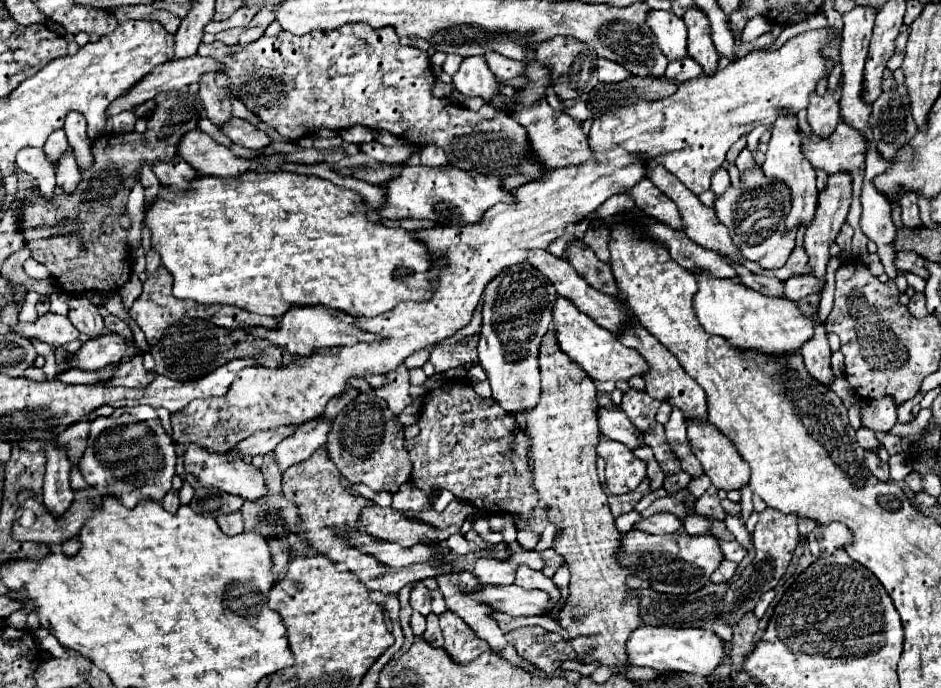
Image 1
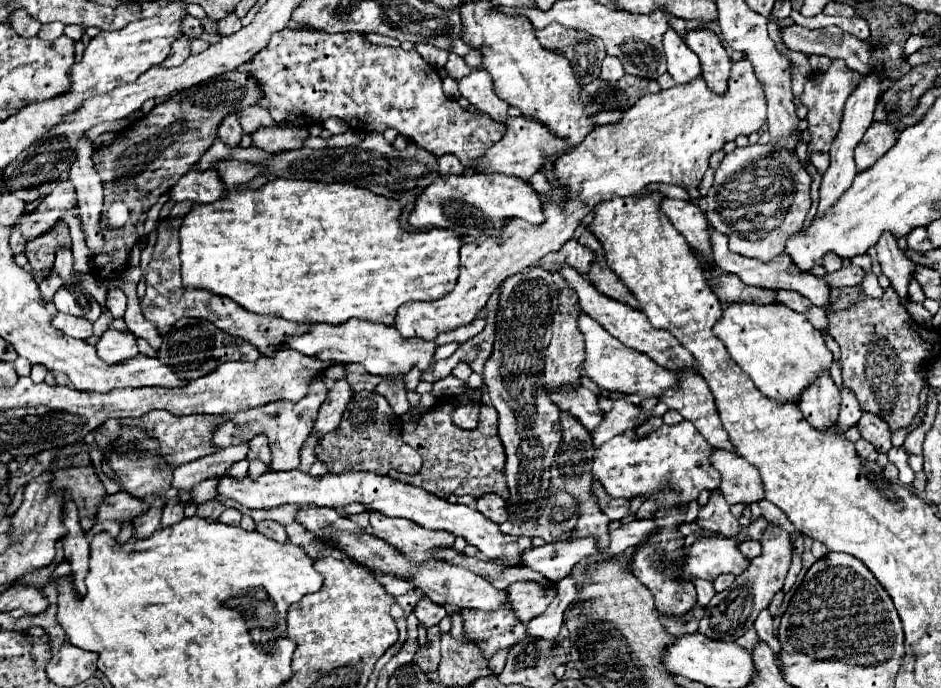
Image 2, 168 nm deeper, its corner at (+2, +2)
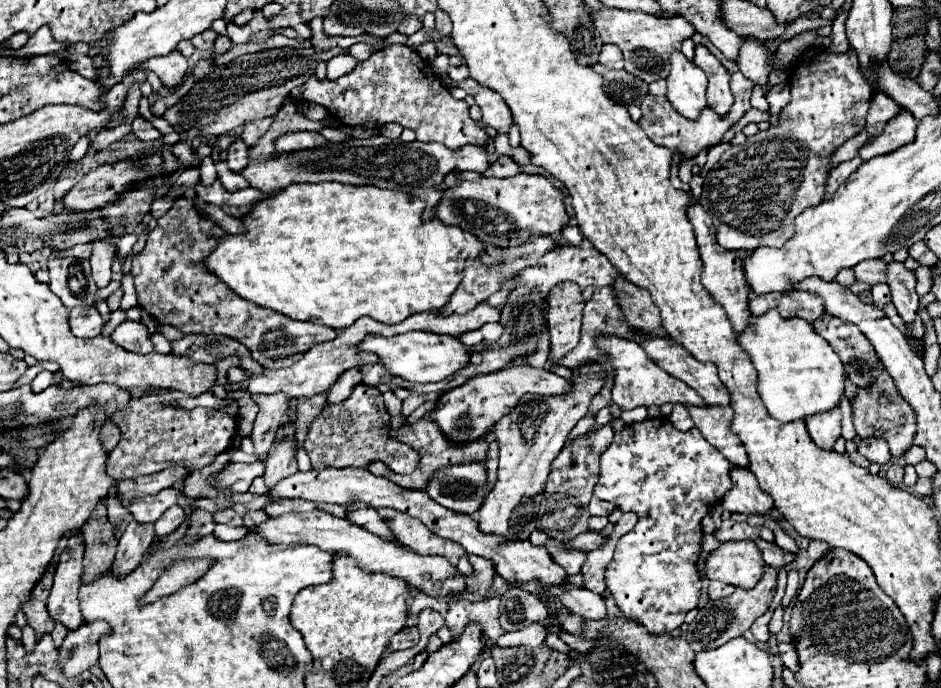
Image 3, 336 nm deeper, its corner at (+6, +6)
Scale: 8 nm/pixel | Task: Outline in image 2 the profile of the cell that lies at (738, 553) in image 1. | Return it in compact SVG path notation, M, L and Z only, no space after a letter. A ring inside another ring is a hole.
M747 540L747 542L739 542L737 548L745 554L747 560L753 560L759 552L761 552L761 544L757 540Z

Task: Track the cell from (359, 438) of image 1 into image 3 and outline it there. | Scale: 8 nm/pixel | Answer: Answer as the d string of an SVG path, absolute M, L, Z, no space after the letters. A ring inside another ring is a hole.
M357 384L347 400L325 406L321 410L321 414L313 420L313 424L307 430L303 448L309 454L313 468L327 468L327 466L367 468L369 462L383 460L393 472L411 474L419 464L419 456L407 444L389 438L389 426L387 426L389 418L391 416L383 404L381 392L373 386ZM379 424L385 426L381 428Z

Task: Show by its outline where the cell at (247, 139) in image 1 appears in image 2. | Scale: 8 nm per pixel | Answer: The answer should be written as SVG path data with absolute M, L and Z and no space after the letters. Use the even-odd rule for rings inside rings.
M269 126L269 128L257 128L255 132L251 132L253 146L267 152L301 148L307 136L309 136L309 130L305 126Z

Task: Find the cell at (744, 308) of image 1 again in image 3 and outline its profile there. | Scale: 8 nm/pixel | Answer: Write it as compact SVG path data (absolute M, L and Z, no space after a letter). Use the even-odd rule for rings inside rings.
M777 310L767 312L767 316L753 316L751 324L747 326L747 332L739 334L739 344L747 350L751 362L759 372L759 396L775 420L779 422L803 420L807 416L827 412L839 406L845 390L847 372L835 350L805 320L783 320Z

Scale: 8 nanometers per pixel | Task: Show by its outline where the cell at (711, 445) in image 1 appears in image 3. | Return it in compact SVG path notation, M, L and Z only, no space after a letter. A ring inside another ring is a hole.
M735 468L731 472L731 480L733 488L721 502L725 510L741 514L767 514L773 508L773 500L759 488L753 472L747 468Z

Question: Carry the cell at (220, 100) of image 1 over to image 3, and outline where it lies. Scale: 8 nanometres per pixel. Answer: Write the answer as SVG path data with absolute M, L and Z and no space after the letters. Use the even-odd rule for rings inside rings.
M237 140L229 146L229 156L227 156L227 164L229 164L229 170L231 172L243 172L249 164L249 158L247 158L247 144L243 140Z

